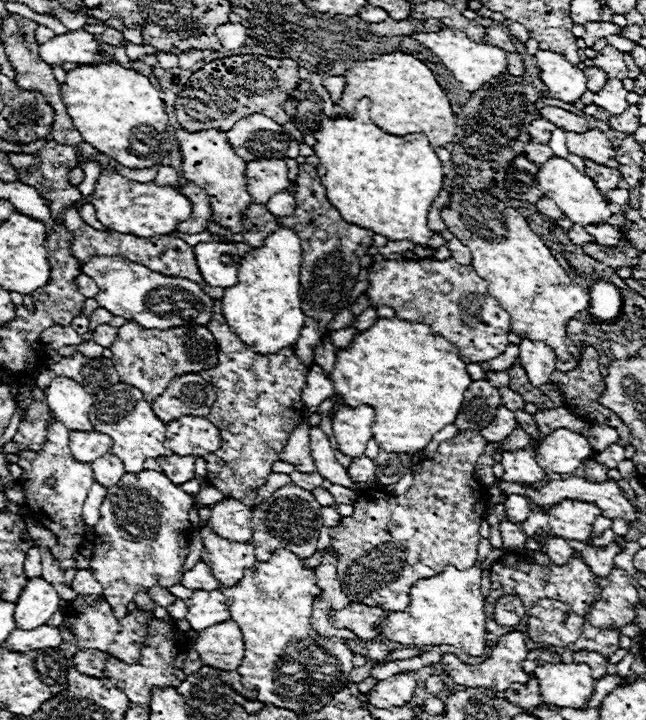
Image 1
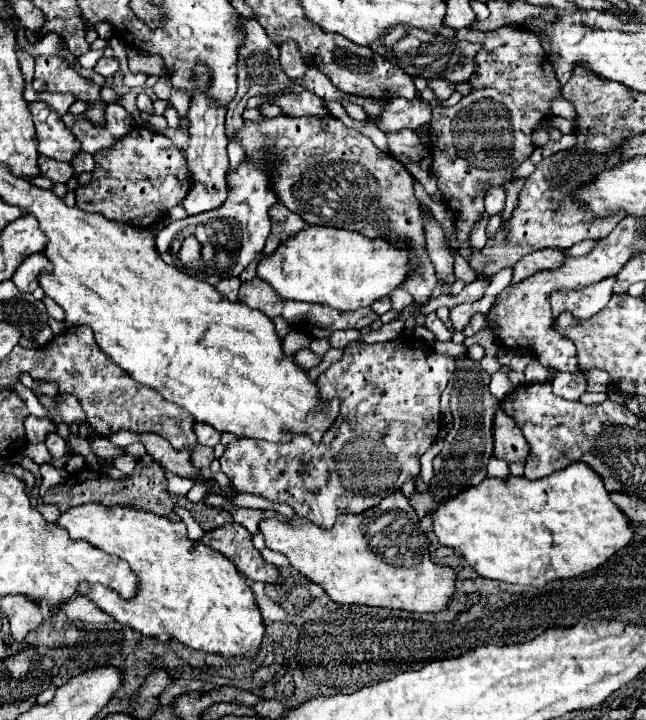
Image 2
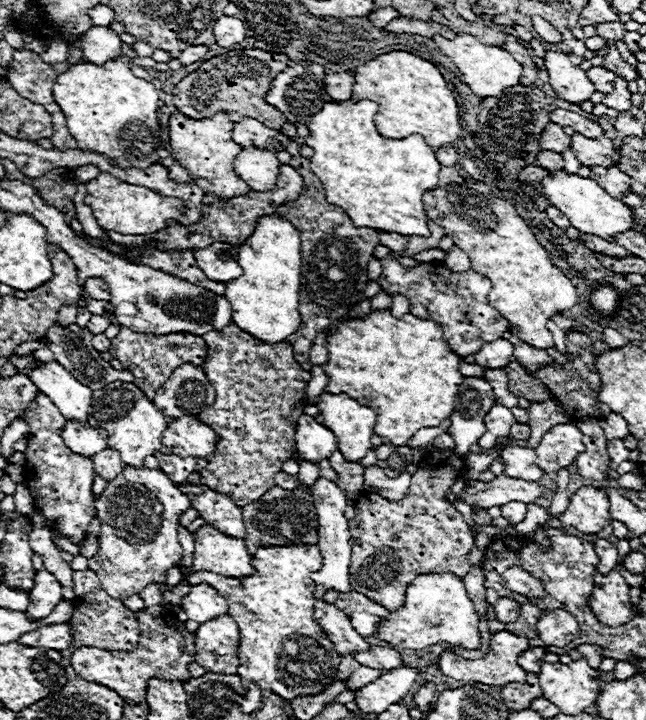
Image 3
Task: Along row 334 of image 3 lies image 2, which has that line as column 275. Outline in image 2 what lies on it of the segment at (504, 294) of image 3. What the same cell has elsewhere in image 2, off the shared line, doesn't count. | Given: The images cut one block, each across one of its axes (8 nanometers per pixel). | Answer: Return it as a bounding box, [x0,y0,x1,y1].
[260,490,456,614]

